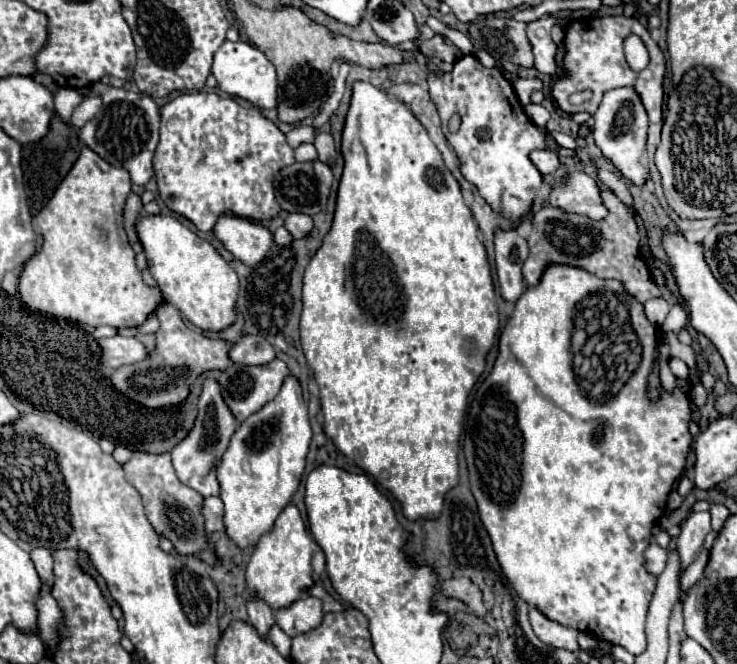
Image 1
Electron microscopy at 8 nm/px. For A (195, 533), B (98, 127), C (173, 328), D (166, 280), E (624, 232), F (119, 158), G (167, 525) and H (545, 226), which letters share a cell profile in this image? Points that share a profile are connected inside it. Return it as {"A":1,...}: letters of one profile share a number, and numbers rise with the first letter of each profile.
{"A":1,"B":2,"C":3,"D":4,"E":5,"F":2,"G":1,"H":5}

